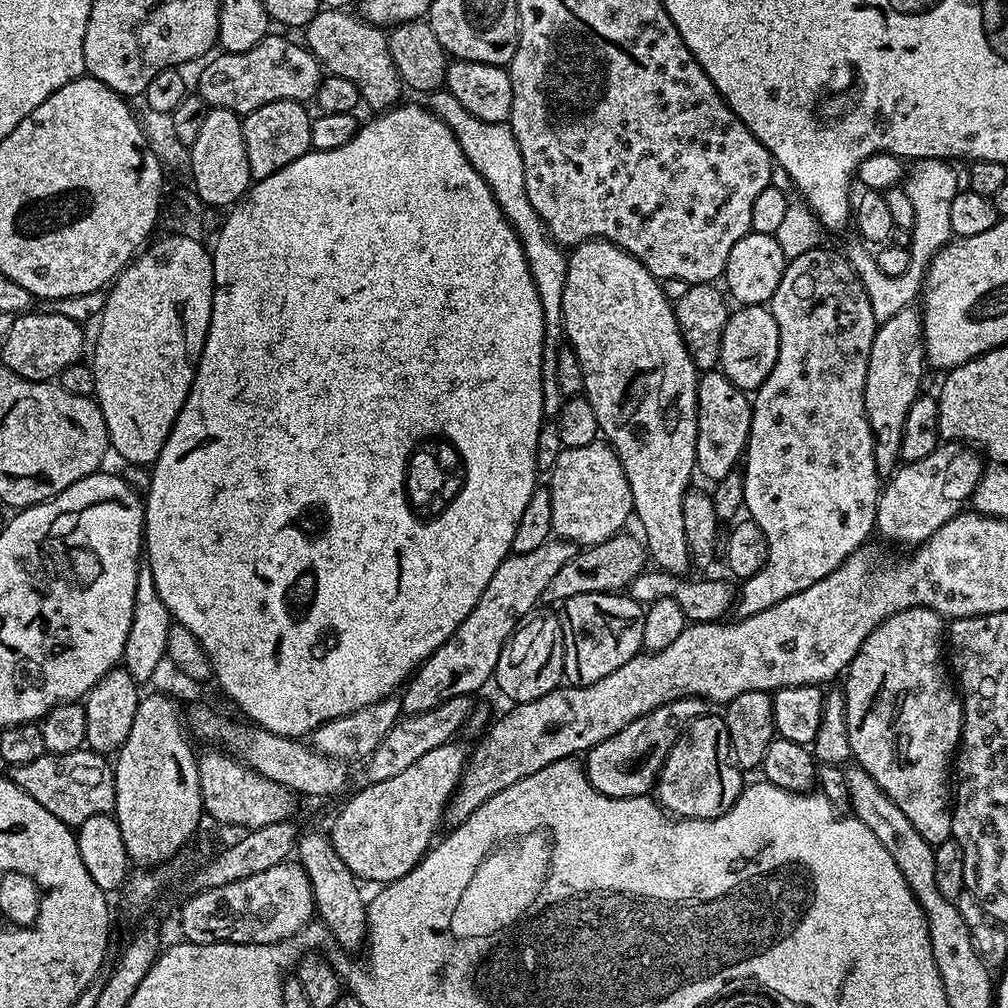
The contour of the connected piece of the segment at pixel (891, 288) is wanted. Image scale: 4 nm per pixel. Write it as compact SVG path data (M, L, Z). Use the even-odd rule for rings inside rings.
M926 160L923 161L922 168L924 168L924 204L922 200L922 207L918 212L918 233L920 232L920 256L918 252L919 262L913 263L911 268L906 270L906 274L901 276L884 276L882 270L878 270L876 265L876 257L863 243L855 242L846 249L848 261L852 263L852 269L855 270L857 278L862 282L862 286L866 290L866 298L870 298L870 310L874 314L877 325L886 323L890 318L894 318L894 314L898 314L898 310L906 310L913 307L914 301L912 300L921 295L924 286L924 274L926 271L925 266L934 258L934 254L938 254L938 250L944 247L953 239L953 233L950 228L950 206L953 205L954 196L962 188L962 180L956 177L956 172L952 169L953 165L946 160Z

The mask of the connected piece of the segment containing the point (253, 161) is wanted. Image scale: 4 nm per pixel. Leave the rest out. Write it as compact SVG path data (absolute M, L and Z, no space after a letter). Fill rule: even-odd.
M279 100L266 102L266 106L258 106L258 110L243 117L246 162L253 181L270 178L270 174L282 170L282 166L290 166L294 158L302 158L302 154L310 151L313 117L304 108L307 107L298 100Z

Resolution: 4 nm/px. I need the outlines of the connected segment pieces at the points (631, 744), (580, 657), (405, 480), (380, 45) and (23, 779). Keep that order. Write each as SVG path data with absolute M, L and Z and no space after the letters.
M687 696L650 710L650 714L618 730L614 738L606 738L606 742L598 742L598 746L594 746L586 754L586 771L594 790L614 798L649 795L681 732L692 720L707 716L709 712L709 705L701 697Z
M595 592L563 601L564 680L569 685L593 684L618 666L630 662L643 649L645 609L628 594Z
M442 430L440 432L420 432L420 436L416 436L412 444L408 444L408 452L404 452L404 464L400 464L400 496L404 496L404 508L408 508L408 516L412 516L416 524L436 524L436 520L440 520L440 516L444 516L444 512L448 512L448 508L452 508L452 504L456 504L456 500L464 496L464 488L468 488L468 459L464 457L460 444L456 444L456 440L452 440L452 436L448 436L448 432Z
M321 7L307 28L303 29L303 43L309 52L316 55L325 73L354 82L365 105L376 108L372 110L387 110L401 103L400 91L406 88L394 66L394 58L390 58L388 32L369 23L366 18L356 17L354 13L342 8Z
M81 750L54 756L46 754L42 758L34 758L34 762L13 764L10 778L34 798L54 818L66 825L79 826L86 818L94 818L116 811L116 774L111 763L108 764L103 755L91 750Z

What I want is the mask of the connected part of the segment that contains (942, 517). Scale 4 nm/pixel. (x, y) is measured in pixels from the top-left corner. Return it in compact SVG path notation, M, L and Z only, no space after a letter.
M941 442L934 451L926 454L926 458L901 463L881 487L880 501L876 503L875 531L881 532L892 544L919 546L939 528L946 526L946 522L950 522L950 518L957 516L965 507L960 498L950 500L944 494L946 472L962 454L968 454L968 449L962 450L962 442Z

